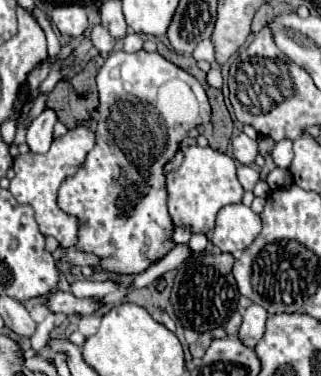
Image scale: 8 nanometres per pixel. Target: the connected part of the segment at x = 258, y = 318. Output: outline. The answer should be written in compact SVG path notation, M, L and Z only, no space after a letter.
M255 303L245 311L239 329L239 339L245 347L255 347L259 343L265 331L265 319L267 319L267 311Z

